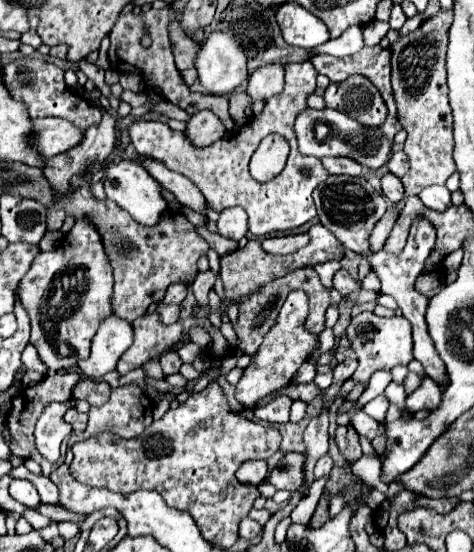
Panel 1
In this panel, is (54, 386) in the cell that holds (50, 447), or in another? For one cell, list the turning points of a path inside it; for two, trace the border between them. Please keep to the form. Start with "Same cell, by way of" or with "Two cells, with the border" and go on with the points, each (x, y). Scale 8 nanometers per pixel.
Two cells, with the border (58, 462), (50, 462), (38, 452), (35, 445), (34, 430), (37, 420), (42, 412), (44, 412), (46, 406), (52, 402), (64, 404), (70, 402)

